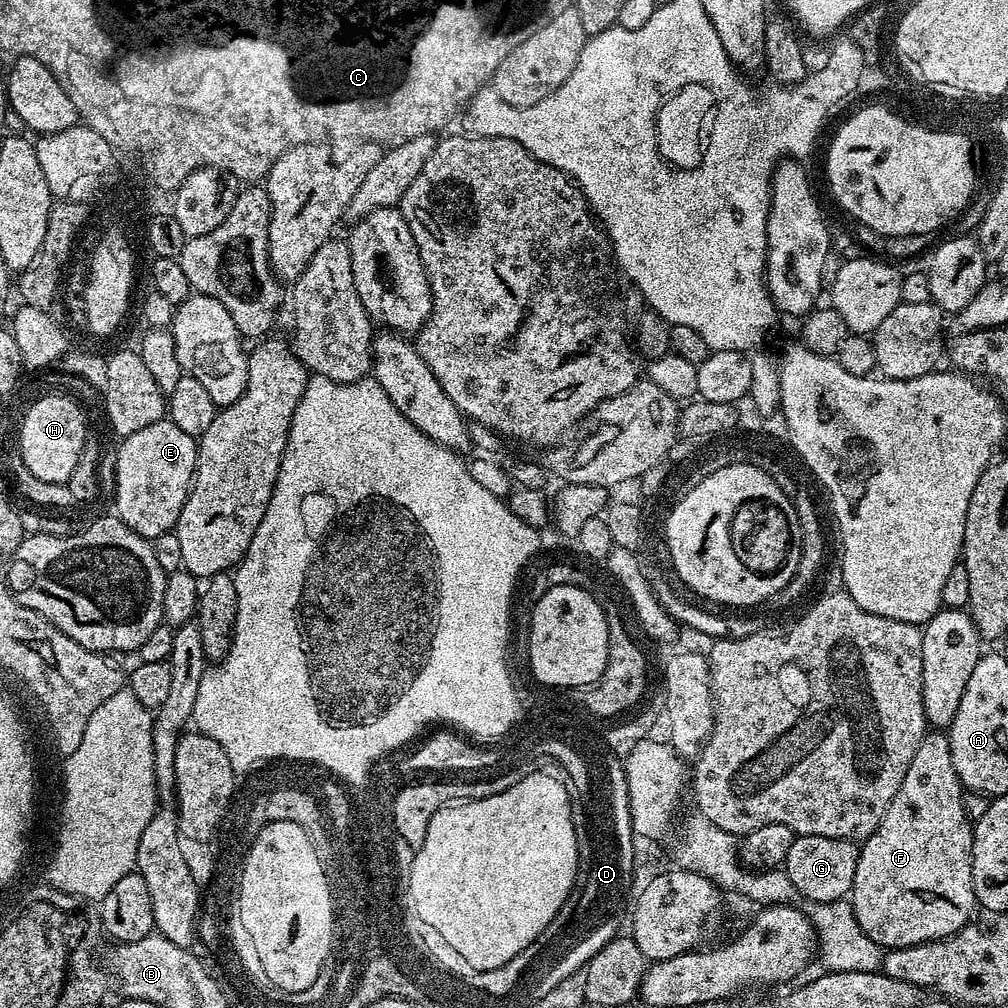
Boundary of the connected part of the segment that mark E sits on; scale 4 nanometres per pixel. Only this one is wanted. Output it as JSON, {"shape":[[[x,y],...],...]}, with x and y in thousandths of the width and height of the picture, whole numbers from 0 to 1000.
{"shape":[[[160,415],[157,419],[141,423],[141,427],[122,434],[118,439],[119,445],[115,448],[114,511],[126,524],[131,524],[144,534],[154,534],[162,528],[172,527],[194,470],[195,434],[185,431],[185,427],[177,427],[171,416]]]}

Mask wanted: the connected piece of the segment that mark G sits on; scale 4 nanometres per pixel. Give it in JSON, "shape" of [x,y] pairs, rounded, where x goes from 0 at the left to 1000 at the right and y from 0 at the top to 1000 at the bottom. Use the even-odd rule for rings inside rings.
{"shape":[[[791,829],[784,839],[776,858],[782,866],[787,882],[802,895],[828,897],[836,894],[845,884],[847,863],[851,863],[852,840],[844,833],[818,829]]]}

